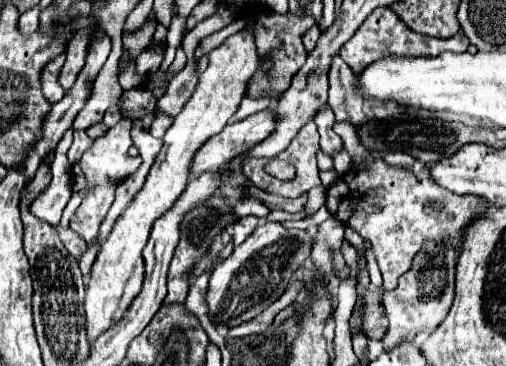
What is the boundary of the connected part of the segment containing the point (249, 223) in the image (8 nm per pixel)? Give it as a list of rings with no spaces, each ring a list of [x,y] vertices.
[[[248,215],[248,217],[240,217],[236,223],[234,223],[234,245],[240,245],[258,225],[258,217],[256,215]]]

